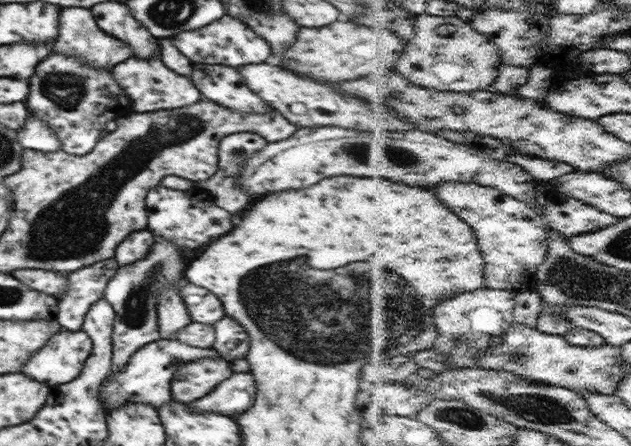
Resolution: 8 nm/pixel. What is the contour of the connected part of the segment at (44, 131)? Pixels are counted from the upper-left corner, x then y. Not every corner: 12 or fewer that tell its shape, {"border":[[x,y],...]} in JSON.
{"border":[[31,113],[17,141],[36,152],[61,150],[57,134]]}

